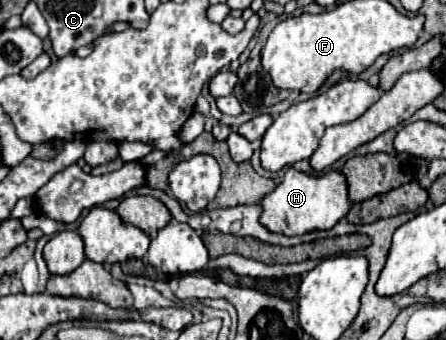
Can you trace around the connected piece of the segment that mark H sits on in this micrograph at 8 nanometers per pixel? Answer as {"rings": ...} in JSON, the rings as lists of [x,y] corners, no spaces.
{"rings":[[[290,167],[282,183],[262,199],[262,225],[274,233],[304,235],[314,229],[332,229],[350,211],[346,177],[340,171],[308,175]]]}

